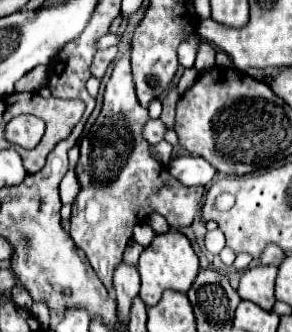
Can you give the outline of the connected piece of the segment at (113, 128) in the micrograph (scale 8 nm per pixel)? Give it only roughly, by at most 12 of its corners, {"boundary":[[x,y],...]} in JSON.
{"boundary":[[131,47],[75,173],[71,239],[113,297],[133,227],[189,227],[205,187],[149,153]]}

